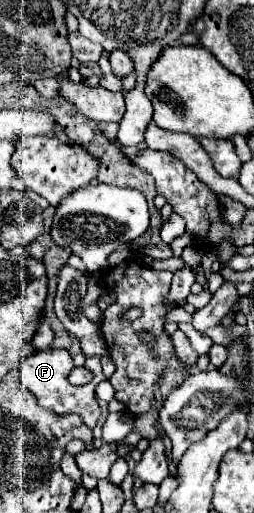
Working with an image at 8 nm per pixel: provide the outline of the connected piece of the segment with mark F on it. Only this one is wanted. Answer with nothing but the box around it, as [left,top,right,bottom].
[21,348,105,428]

